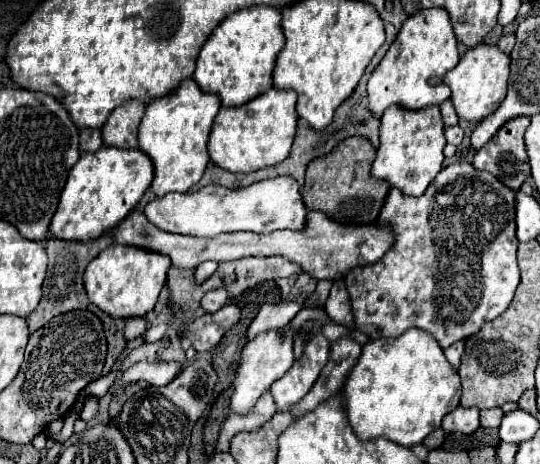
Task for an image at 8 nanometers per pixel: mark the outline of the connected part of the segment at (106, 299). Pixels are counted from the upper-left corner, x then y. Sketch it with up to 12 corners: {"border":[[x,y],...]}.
{"border":[[106,247],[84,273],[88,299],[112,317],[154,309],[170,259]]}

